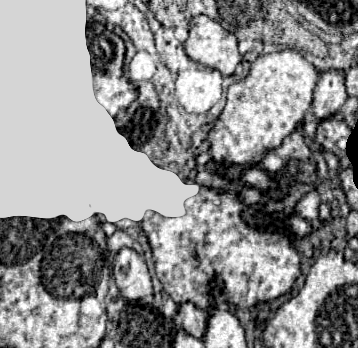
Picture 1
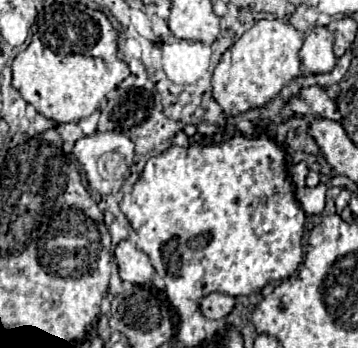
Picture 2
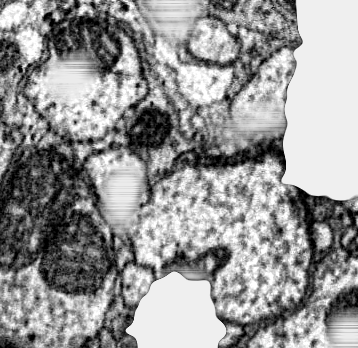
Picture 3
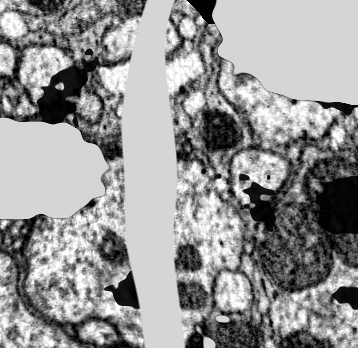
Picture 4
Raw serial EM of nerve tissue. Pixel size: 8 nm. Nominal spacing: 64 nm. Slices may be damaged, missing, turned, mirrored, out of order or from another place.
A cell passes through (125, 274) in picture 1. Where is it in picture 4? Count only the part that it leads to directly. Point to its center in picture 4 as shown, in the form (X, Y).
(235, 293)

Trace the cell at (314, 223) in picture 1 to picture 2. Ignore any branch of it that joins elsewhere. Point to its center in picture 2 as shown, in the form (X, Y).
(298, 172)

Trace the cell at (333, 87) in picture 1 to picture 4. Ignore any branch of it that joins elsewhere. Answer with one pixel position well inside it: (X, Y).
(3, 58)

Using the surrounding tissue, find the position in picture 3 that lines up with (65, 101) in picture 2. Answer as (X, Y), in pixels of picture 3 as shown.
(79, 117)

